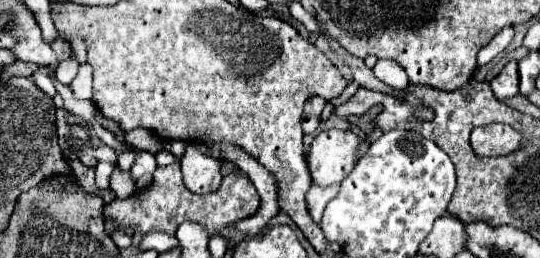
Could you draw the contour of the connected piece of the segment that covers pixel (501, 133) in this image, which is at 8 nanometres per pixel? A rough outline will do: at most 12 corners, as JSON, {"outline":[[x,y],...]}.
{"outline":[[483,125],[471,133],[481,157],[509,155],[523,135],[509,125]]}

